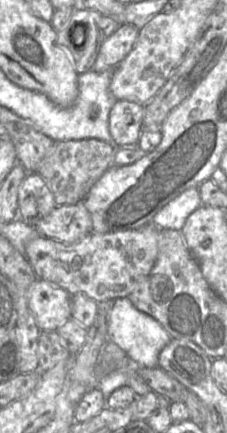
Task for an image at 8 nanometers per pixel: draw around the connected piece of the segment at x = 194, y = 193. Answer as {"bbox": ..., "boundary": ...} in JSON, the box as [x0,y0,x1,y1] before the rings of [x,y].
{"bbox":[152,187,202,231],"boundary":[[[192,187],[165,205],[152,218],[152,224],[157,228],[181,231],[188,216],[202,205],[198,187]]]}

